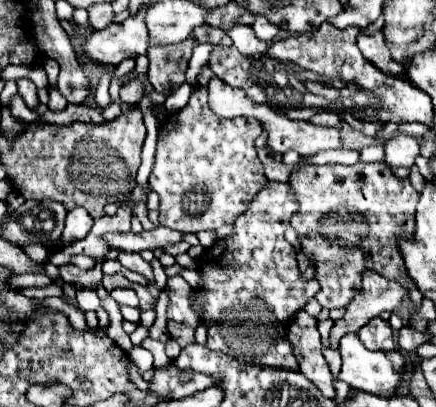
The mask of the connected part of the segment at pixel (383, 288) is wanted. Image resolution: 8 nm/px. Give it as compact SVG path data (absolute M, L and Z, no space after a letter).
M364 272L362 290L358 296L346 306L346 314L334 322L330 332L330 346L338 350L338 340L348 332L358 332L364 324L368 324L374 316L380 316L384 310L396 310L404 296L408 294L406 288L402 288L396 282L390 282L388 278L376 274L376 272Z

